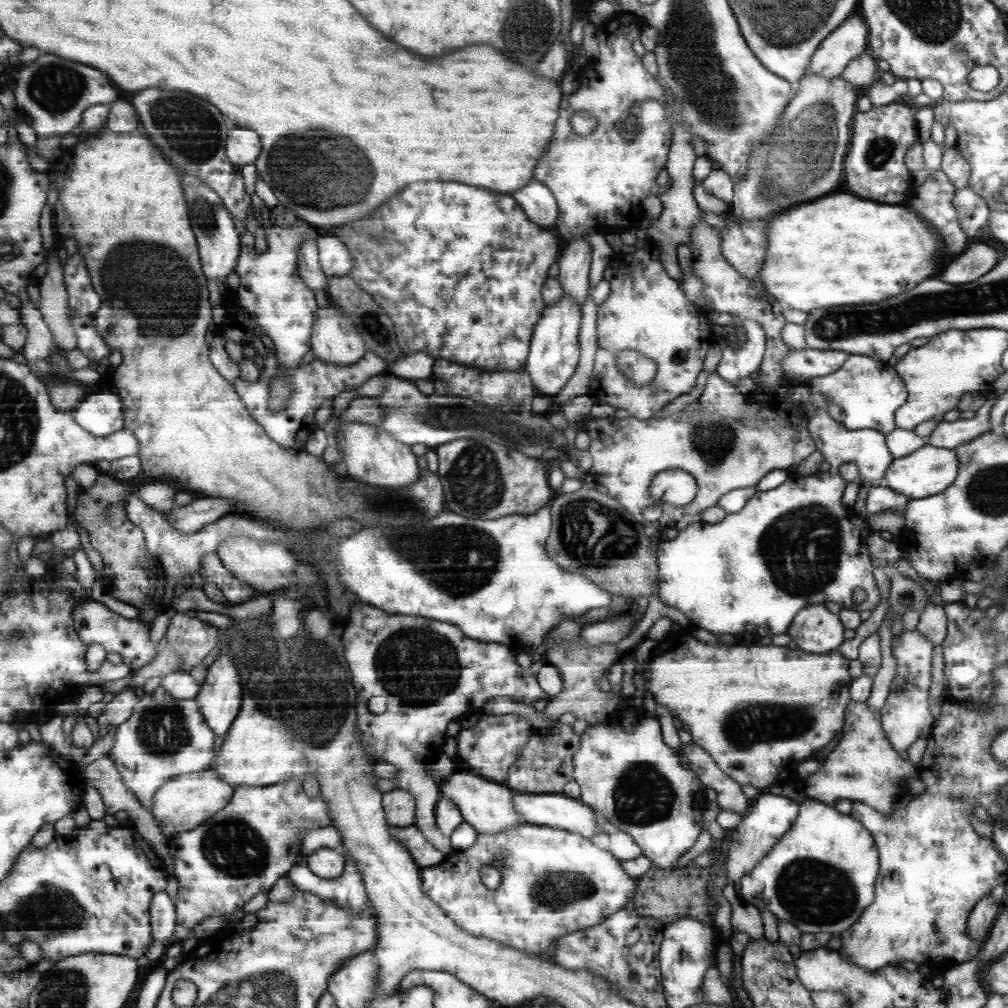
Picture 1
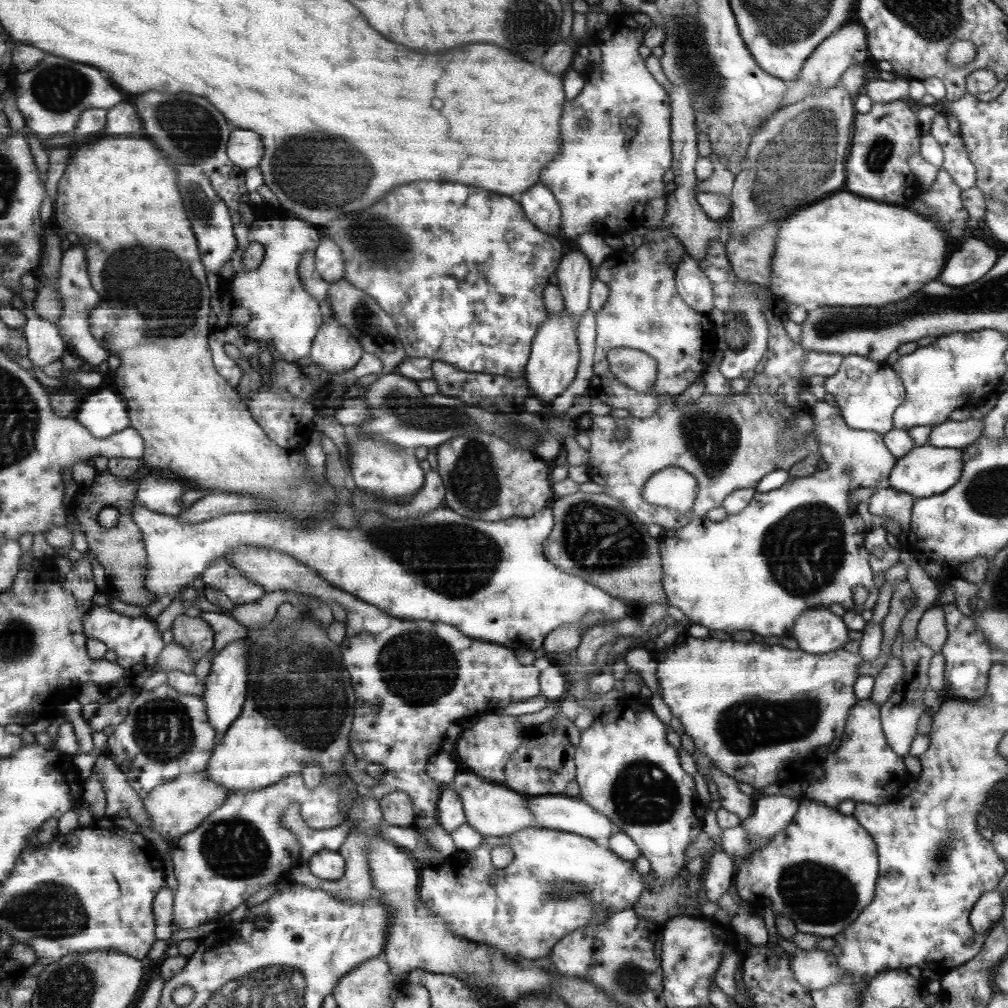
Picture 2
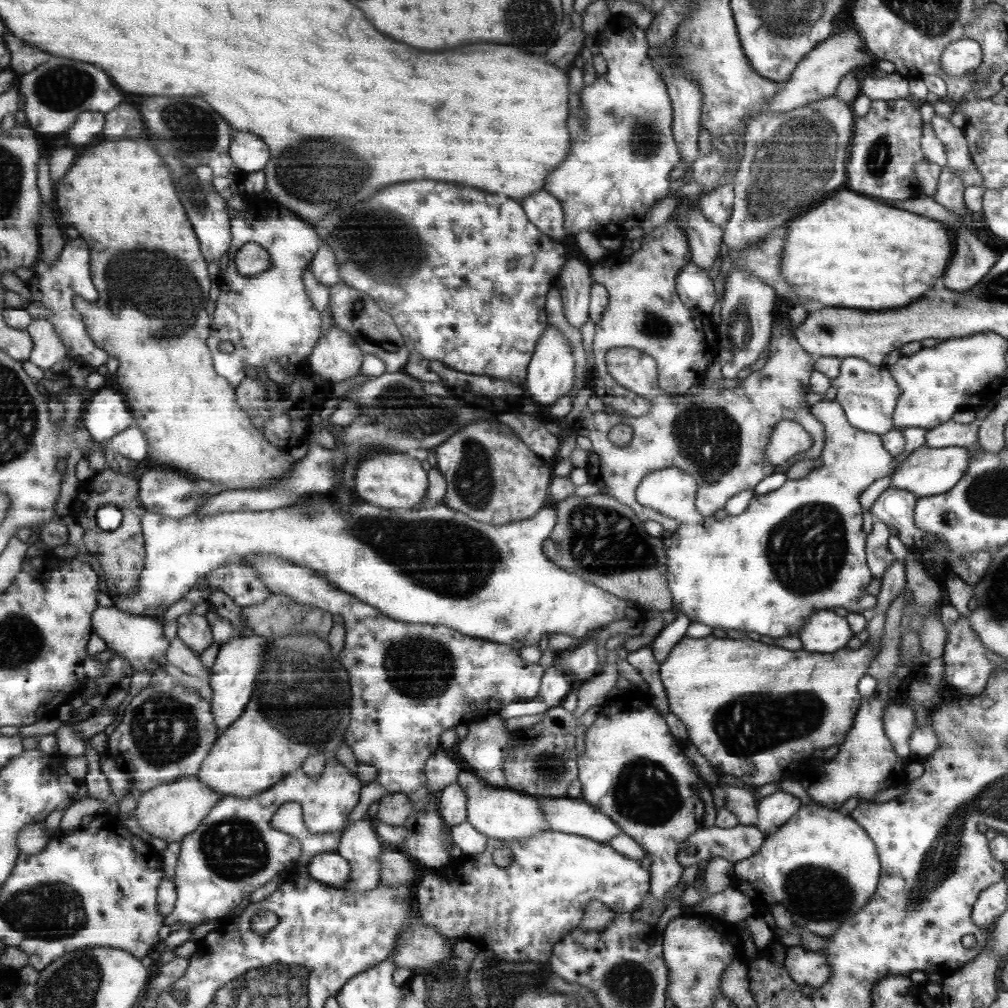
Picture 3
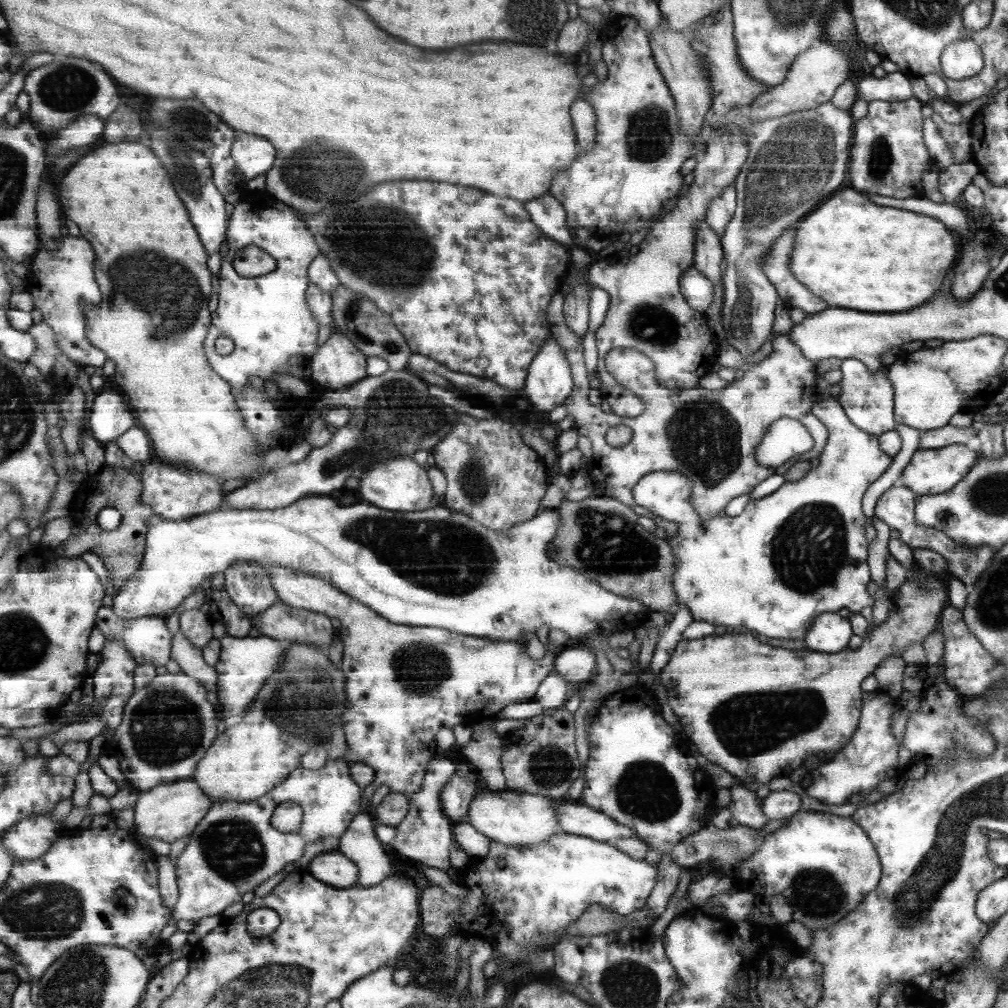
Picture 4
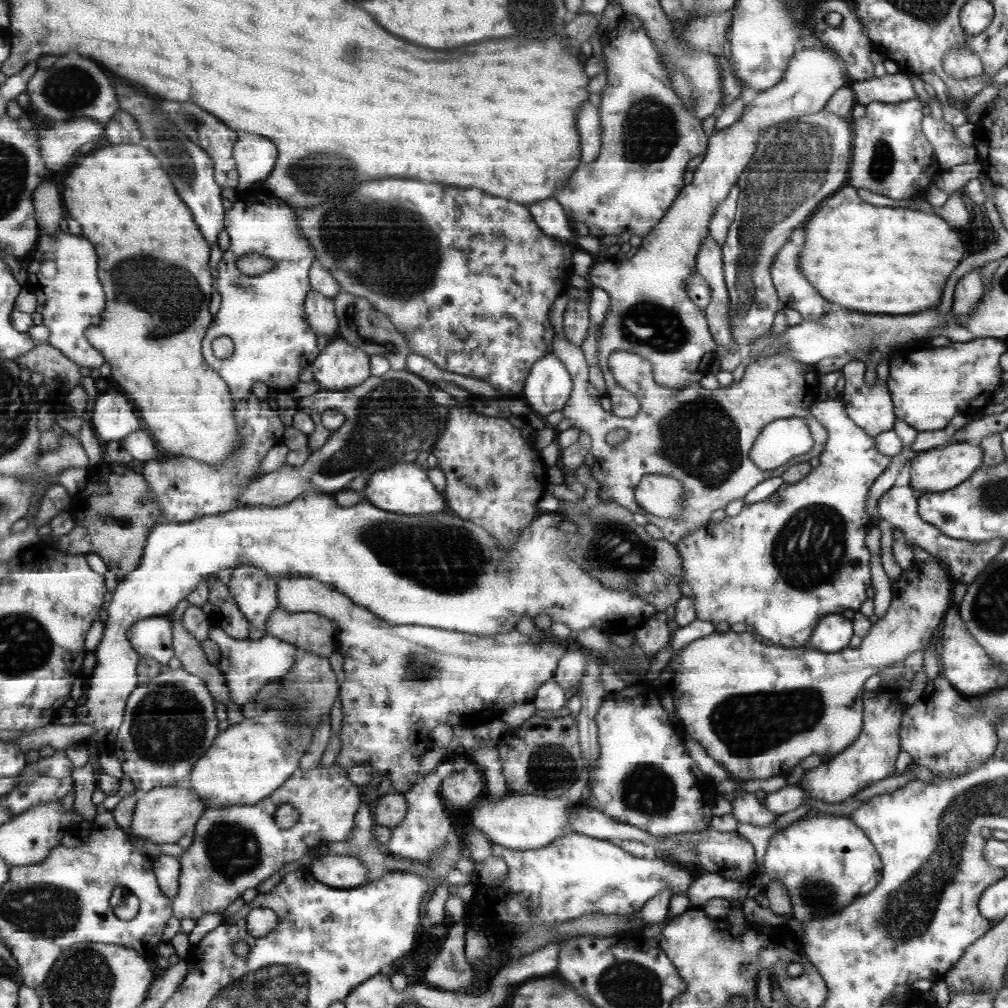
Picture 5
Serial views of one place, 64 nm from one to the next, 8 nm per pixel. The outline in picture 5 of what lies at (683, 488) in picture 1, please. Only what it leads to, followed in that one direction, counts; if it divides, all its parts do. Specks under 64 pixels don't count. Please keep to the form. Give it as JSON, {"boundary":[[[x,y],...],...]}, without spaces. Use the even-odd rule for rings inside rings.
{"boundary":[[[823,395],[813,404],[811,413],[814,418],[818,419],[818,422],[825,425],[829,436],[825,450],[819,456],[820,464],[813,468],[806,478],[794,485],[783,483],[777,490],[778,496],[780,496],[778,502],[770,502],[767,499],[764,502],[756,502],[756,504],[745,504],[739,516],[726,516],[720,522],[707,523],[704,527],[698,528],[693,535],[686,535],[676,544],[685,560],[684,579],[680,584],[681,592],[686,598],[693,600],[697,620],[711,623],[714,626],[720,622],[727,622],[730,626],[742,622],[742,624],[756,628],[758,630],[756,636],[764,636],[782,648],[792,648],[792,646],[800,646],[800,644],[807,646],[808,640],[812,638],[824,616],[842,614],[843,612],[862,612],[862,604],[866,604],[866,600],[870,600],[870,588],[874,588],[870,560],[872,560],[874,552],[870,552],[870,540],[866,540],[866,536],[870,536],[870,529],[875,527],[874,516],[870,516],[869,510],[870,491],[873,490],[873,484],[890,464],[890,458],[878,452],[875,437],[866,434],[854,424],[838,395]],[[645,475],[636,490],[637,504],[645,512],[662,519],[682,513],[682,481],[668,475]]]}

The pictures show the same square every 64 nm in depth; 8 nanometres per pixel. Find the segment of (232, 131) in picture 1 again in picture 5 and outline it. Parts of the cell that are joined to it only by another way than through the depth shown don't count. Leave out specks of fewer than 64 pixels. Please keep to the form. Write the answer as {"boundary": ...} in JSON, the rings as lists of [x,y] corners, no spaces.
{"boundary":[[[237,131],[238,142],[233,156],[240,173],[240,188],[236,192],[251,189],[255,182],[264,182],[277,164],[277,146],[266,137]]]}

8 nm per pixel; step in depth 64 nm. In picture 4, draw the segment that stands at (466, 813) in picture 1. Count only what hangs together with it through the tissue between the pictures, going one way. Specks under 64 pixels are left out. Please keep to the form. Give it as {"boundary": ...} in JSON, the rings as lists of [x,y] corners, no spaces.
{"boundary":[[[478,784],[473,802],[469,804],[468,821],[480,834],[491,841],[512,846],[541,843],[560,831],[557,823],[556,799],[546,796],[518,793],[510,790],[490,792]]]}

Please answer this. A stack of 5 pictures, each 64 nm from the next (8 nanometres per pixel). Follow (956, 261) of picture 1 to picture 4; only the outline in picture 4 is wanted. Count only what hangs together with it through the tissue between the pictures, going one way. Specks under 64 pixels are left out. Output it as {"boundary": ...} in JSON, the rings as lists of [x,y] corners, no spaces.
{"boundary":[[[866,194],[866,198],[878,206],[888,206],[888,208],[900,208],[900,210],[907,210],[908,212],[915,212],[916,214],[923,214],[924,216],[938,216],[938,220],[942,220],[948,228],[954,228],[958,233],[960,240],[962,240],[962,260],[958,260],[958,268],[954,268],[954,276],[952,276],[952,284],[950,284],[950,292],[958,296],[957,300],[968,300],[974,292],[978,292],[982,288],[984,279],[991,271],[994,260],[988,259],[988,251],[982,243],[976,242],[972,232],[968,230],[968,223],[966,221],[965,211],[951,202],[932,202],[930,198],[923,195],[910,196],[907,199],[884,198],[884,196],[874,196],[874,194]]]}

